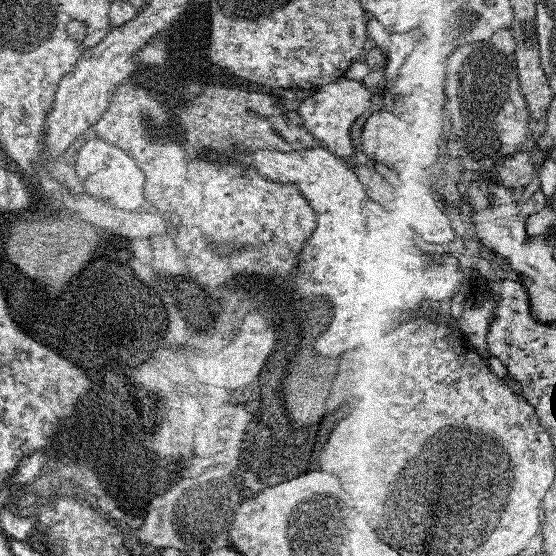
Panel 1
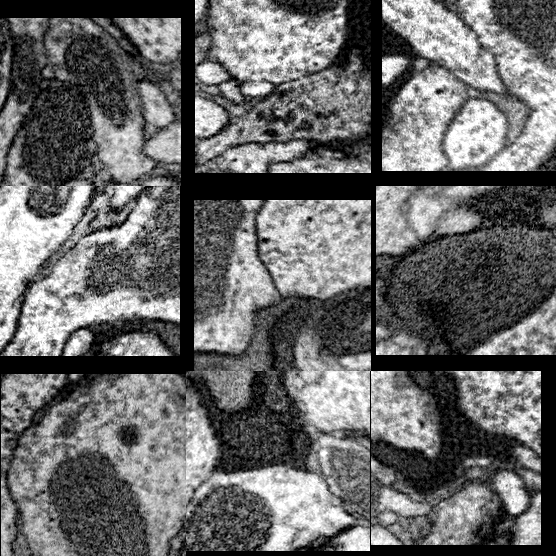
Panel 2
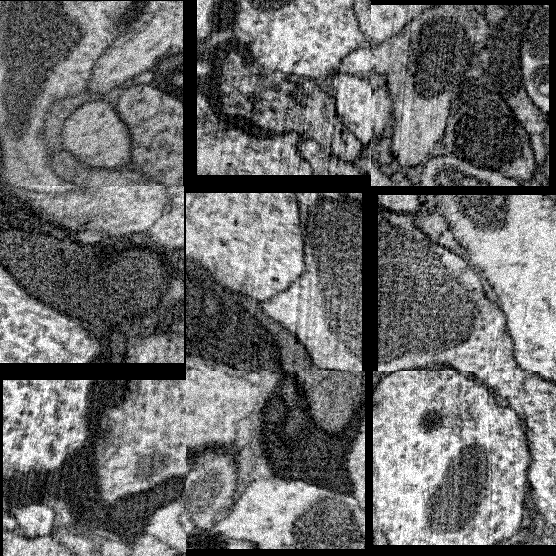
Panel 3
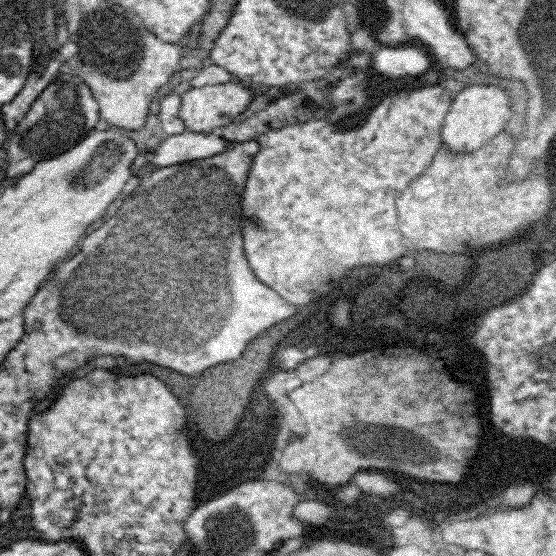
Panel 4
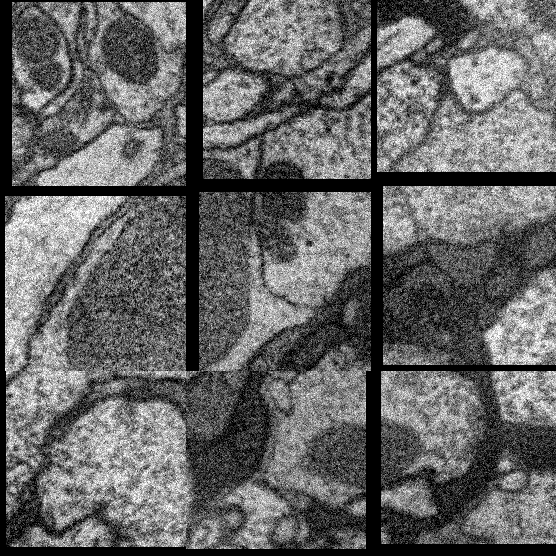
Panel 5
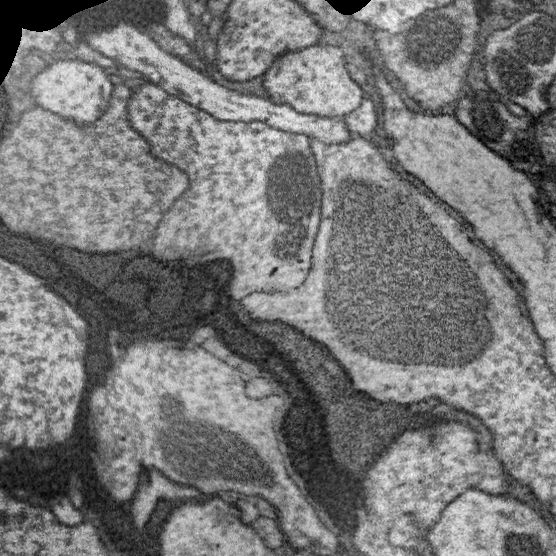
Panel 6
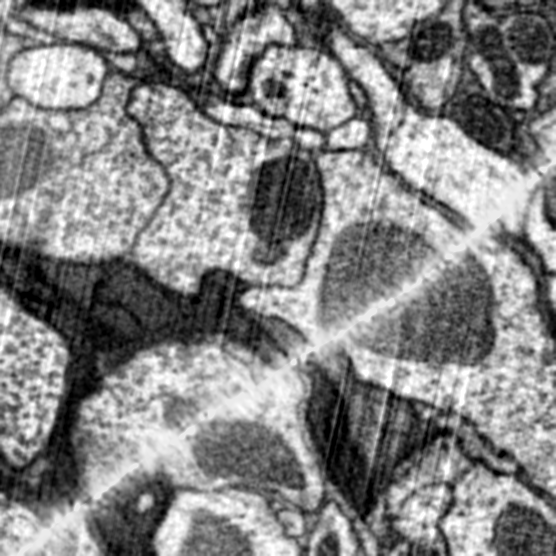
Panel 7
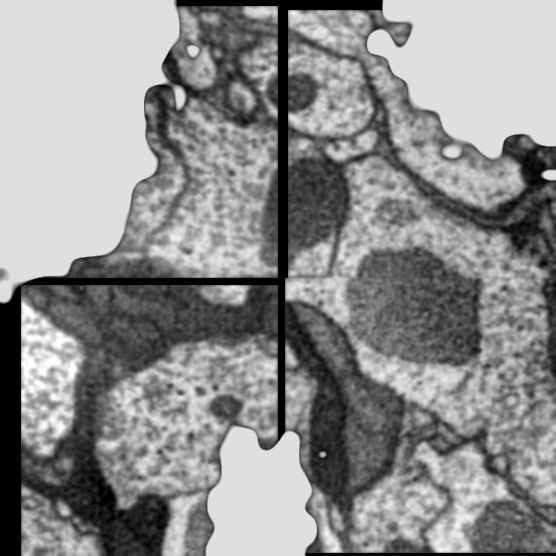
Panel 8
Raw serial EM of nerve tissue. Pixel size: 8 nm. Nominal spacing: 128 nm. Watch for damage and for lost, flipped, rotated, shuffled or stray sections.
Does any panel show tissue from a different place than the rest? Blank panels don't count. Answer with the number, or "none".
none

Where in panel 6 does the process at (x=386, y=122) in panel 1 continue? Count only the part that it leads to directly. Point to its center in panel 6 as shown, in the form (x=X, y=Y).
(x=314, y=80)

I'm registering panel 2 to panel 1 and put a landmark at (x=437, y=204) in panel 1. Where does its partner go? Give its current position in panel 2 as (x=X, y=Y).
(x=104, y=198)

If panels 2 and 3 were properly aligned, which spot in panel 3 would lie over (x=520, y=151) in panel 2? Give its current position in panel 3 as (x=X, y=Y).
(x=52, y=178)

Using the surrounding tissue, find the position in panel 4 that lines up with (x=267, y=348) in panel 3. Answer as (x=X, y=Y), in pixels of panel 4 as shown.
(x=280, y=347)

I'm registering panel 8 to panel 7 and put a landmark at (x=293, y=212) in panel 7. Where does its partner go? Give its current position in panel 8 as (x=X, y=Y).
(x=313, y=213)

